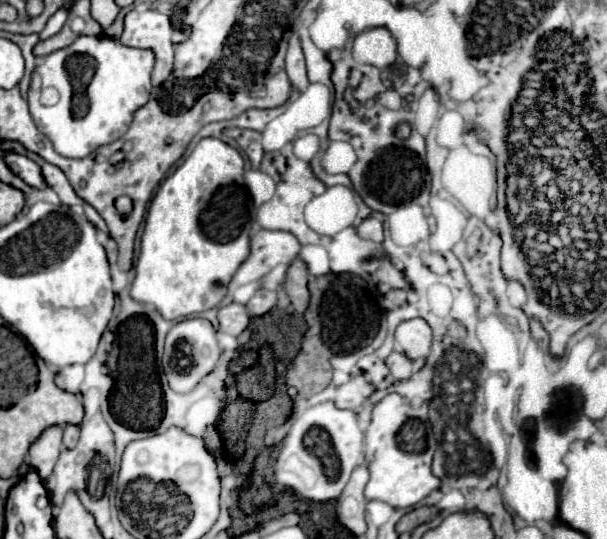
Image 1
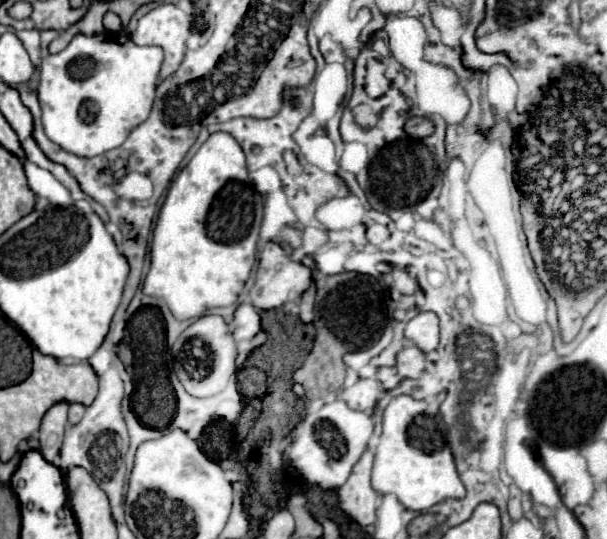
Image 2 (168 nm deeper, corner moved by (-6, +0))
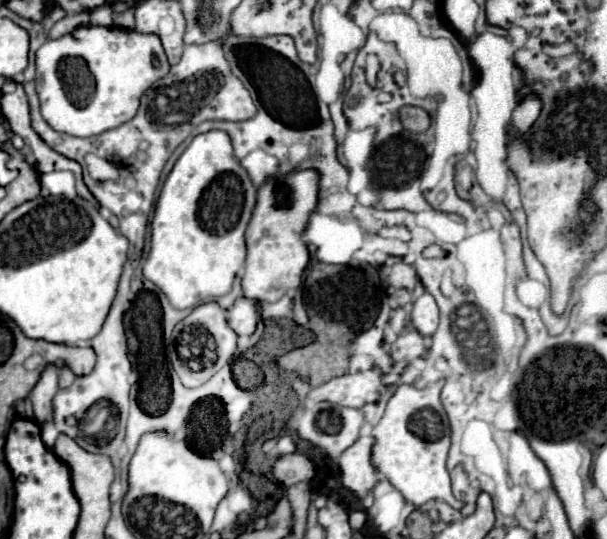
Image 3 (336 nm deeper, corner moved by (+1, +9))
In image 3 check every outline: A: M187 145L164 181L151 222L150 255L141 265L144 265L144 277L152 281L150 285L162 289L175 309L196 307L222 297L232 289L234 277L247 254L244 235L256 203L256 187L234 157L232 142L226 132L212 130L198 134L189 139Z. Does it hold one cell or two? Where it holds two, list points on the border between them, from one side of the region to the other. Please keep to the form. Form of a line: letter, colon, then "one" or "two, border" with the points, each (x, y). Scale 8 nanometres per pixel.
A: one

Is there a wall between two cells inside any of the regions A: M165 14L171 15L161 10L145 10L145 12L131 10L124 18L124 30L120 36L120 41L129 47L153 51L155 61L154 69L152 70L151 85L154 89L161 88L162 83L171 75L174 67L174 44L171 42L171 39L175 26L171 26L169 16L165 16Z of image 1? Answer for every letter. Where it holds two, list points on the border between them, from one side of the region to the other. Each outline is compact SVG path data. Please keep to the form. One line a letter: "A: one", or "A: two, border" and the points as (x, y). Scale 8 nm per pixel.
A: one

